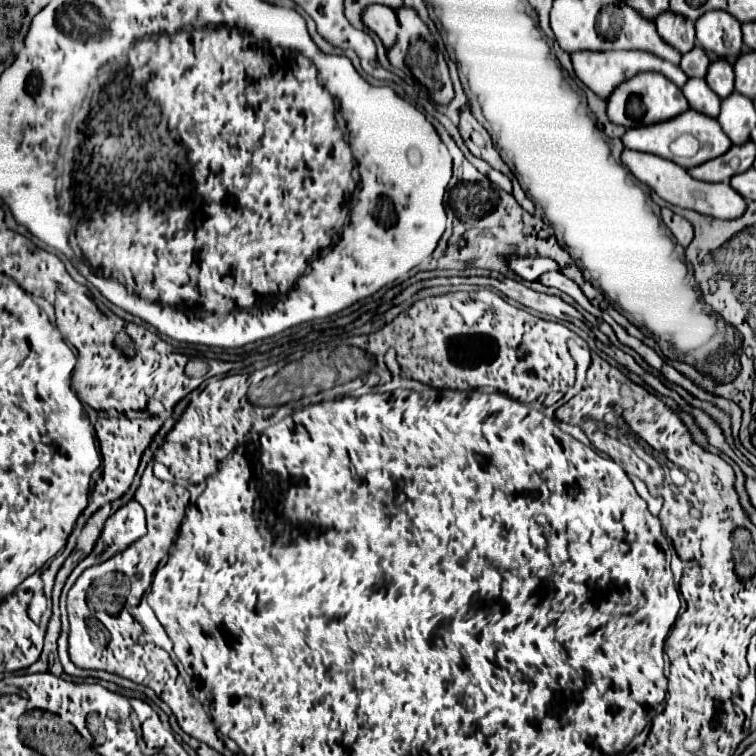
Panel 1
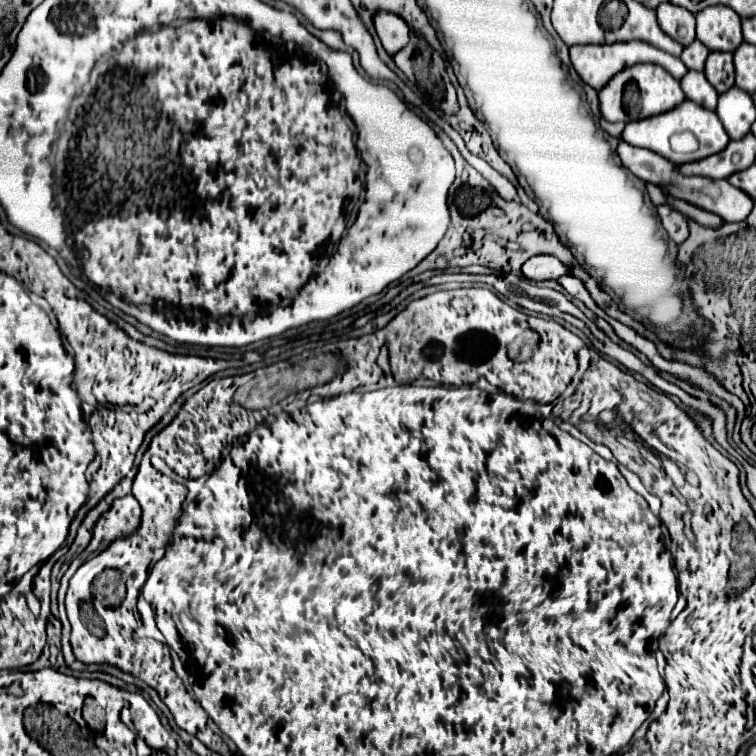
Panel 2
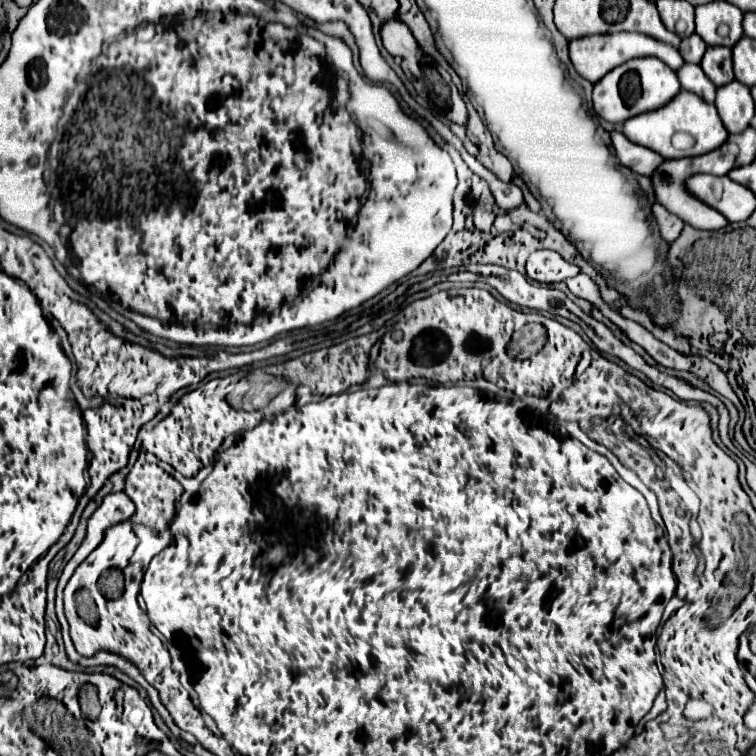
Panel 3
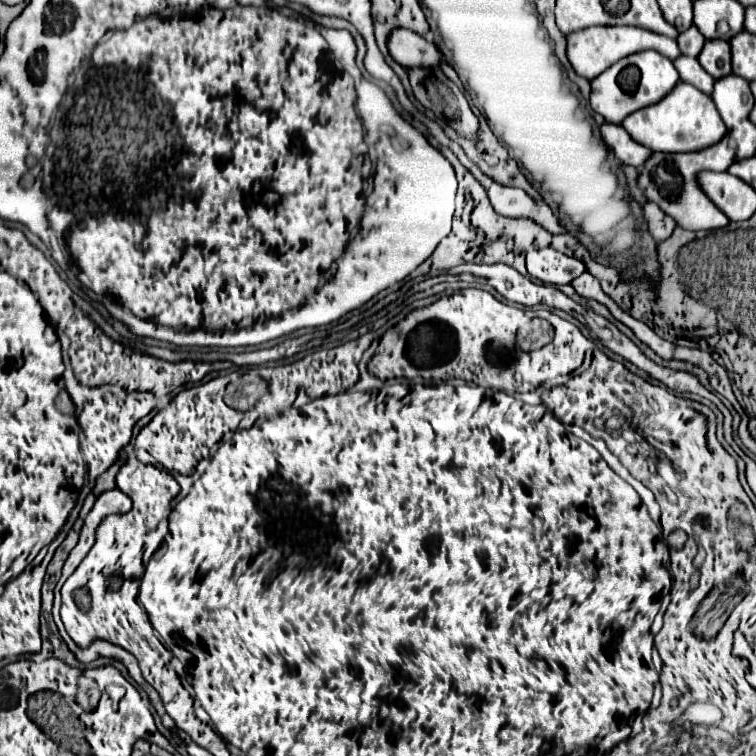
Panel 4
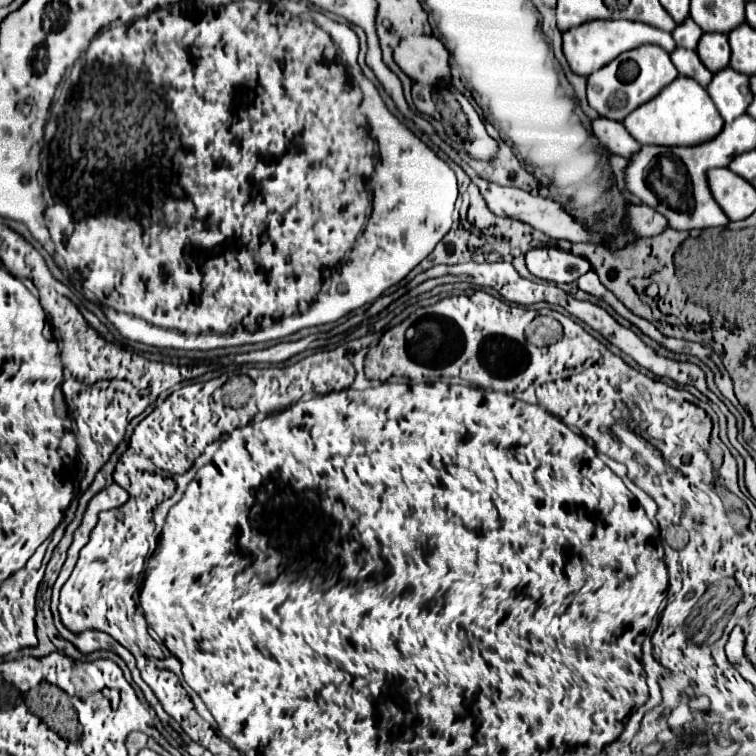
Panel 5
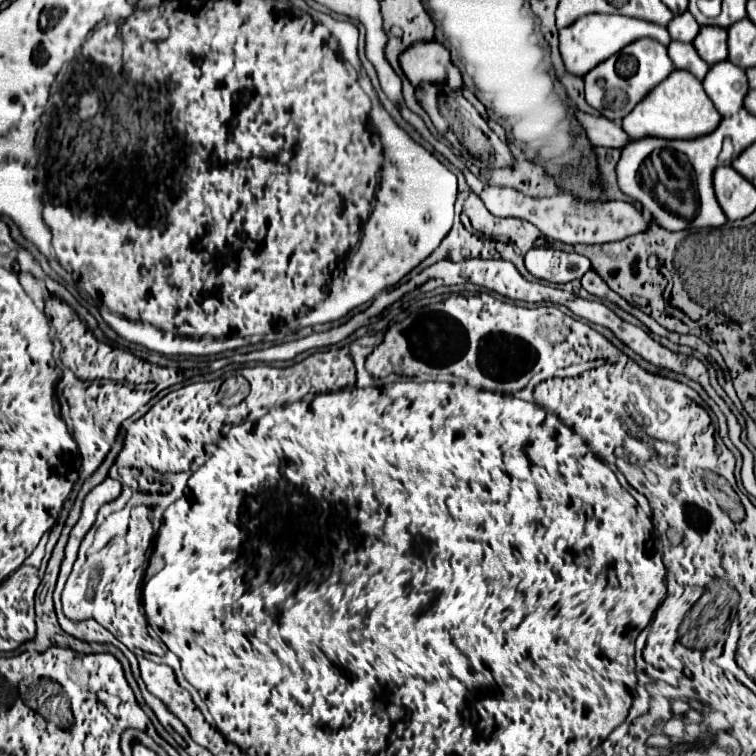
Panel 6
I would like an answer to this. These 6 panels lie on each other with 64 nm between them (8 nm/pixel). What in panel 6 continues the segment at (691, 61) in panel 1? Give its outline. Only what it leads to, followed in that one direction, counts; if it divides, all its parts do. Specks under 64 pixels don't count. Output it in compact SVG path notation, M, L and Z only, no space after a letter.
M684 12L684 16L674 16L672 24L668 26L668 32L670 32L672 40L692 44L696 34L700 32L700 24L694 20L694 16L690 12Z

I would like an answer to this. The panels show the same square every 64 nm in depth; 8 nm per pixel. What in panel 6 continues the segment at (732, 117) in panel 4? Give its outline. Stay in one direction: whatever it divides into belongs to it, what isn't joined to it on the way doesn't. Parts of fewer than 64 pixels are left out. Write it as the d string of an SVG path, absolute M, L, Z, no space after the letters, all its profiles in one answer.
M724 60L724 64L714 64L702 84L722 116L736 114L744 106L744 98L750 90L746 72L728 60Z

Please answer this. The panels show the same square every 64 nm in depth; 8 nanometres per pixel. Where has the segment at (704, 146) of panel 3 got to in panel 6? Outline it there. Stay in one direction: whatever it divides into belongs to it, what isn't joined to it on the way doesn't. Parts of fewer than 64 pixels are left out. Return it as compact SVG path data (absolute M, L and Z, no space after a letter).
M676 70L672 76L668 76L668 80L664 80L664 84L660 84L660 88L656 88L656 92L652 92L652 96L648 96L648 100L642 100L622 120L622 128L634 140L648 136L666 140L692 140L710 134L712 128L720 124L720 120L722 116L716 112L712 100L708 100L702 82L684 70Z

